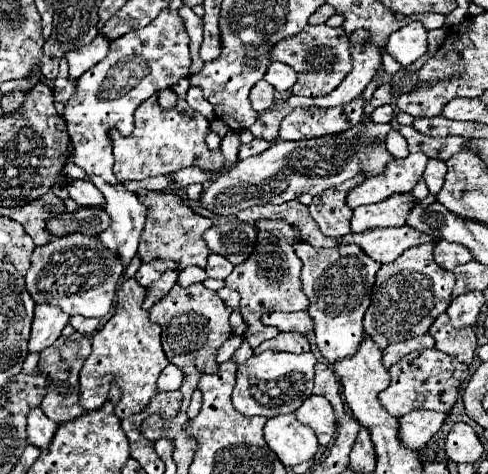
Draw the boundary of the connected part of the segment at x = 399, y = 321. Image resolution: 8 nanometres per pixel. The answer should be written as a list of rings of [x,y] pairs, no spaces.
[[[432,241],[410,247],[396,261],[382,265],[378,271],[372,289],[372,303],[364,315],[364,331],[380,347],[396,343],[400,335],[418,337],[428,333],[430,325],[440,313],[446,311],[448,303],[452,301],[452,287],[456,281],[454,273],[436,265],[432,251]]]

